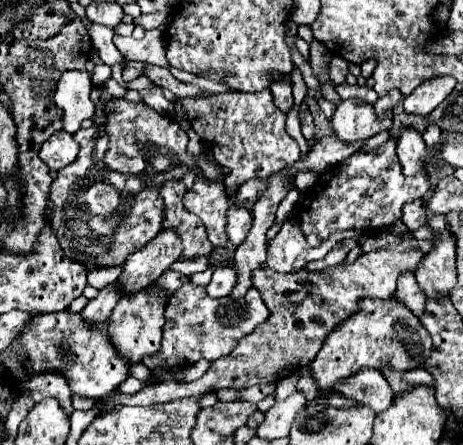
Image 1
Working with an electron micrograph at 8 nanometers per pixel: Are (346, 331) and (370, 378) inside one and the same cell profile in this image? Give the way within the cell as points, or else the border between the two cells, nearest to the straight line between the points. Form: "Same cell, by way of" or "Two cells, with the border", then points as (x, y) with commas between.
Two cells, with the border (333, 393), (333, 388), (338, 381), (358, 374), (362, 367), (373, 367), (381, 370)

